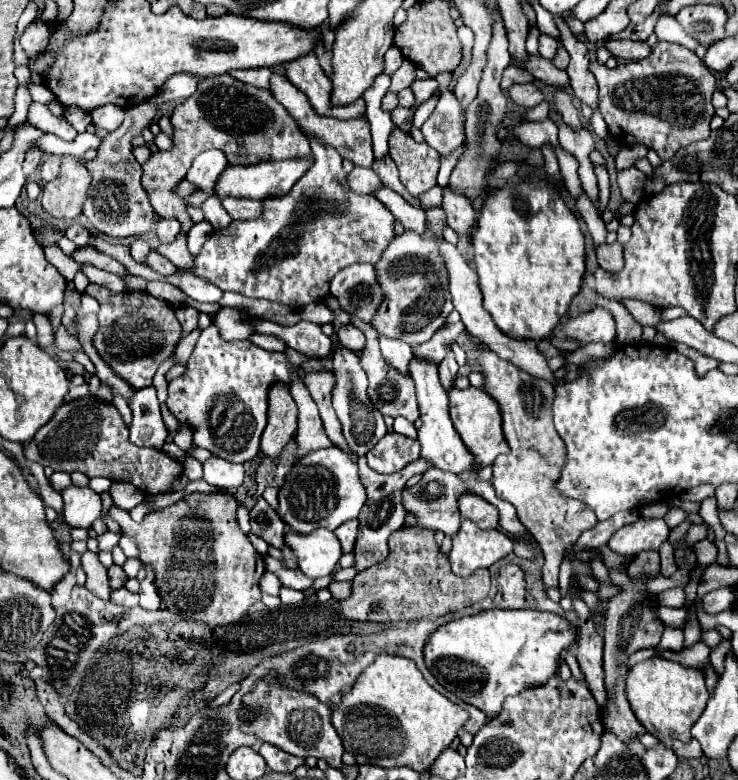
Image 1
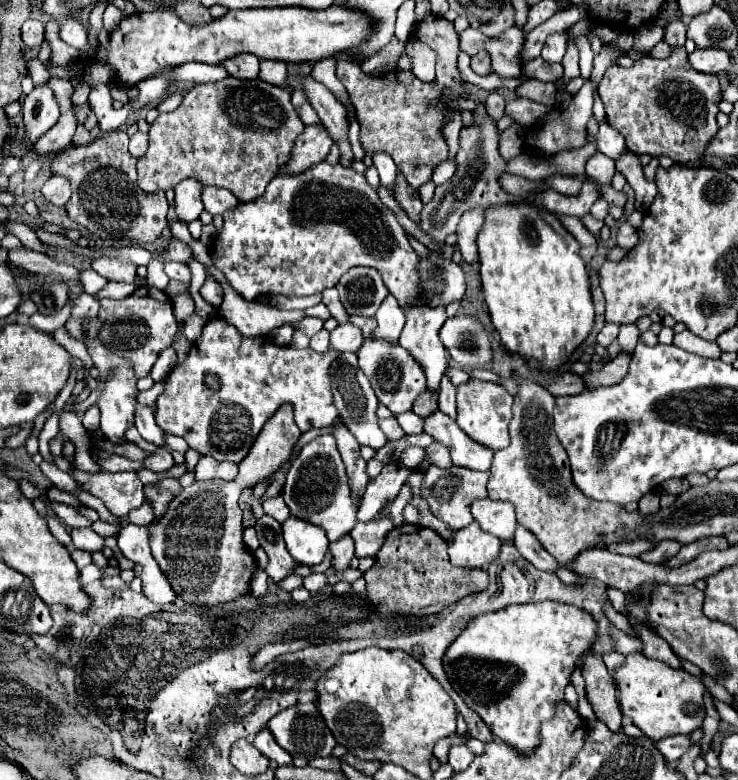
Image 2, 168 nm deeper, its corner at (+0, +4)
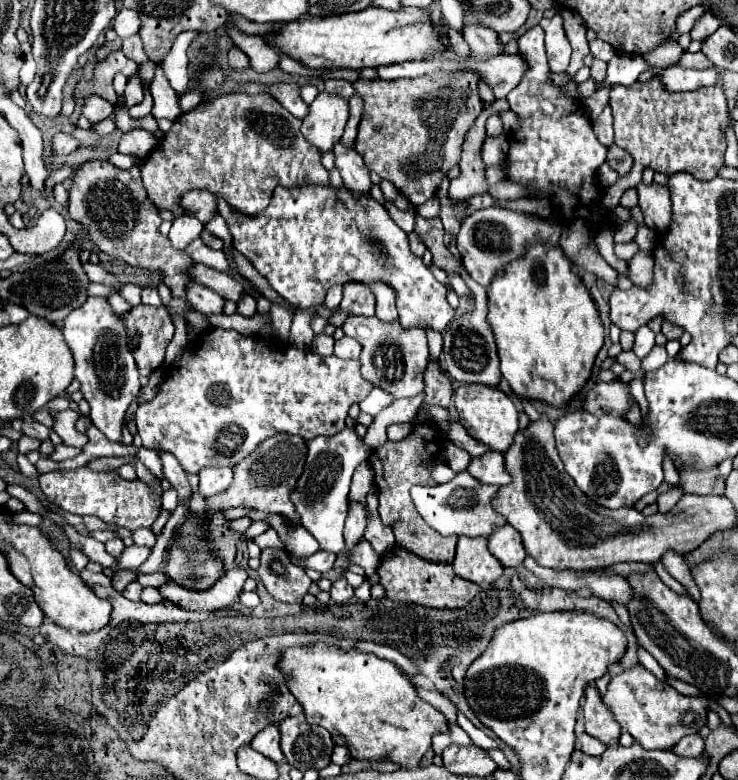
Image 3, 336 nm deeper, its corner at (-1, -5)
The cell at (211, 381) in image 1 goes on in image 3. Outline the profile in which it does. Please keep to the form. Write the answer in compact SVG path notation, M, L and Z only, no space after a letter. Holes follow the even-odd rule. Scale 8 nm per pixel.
M207 329L203 333L197 335L197 339L193 343L189 343L181 355L181 359L177 359L175 363L169 365L167 377L159 387L159 393L145 405L139 405L137 413L135 413L135 423L137 423L137 431L143 439L143 445L155 451L169 451L177 457L177 461L183 465L183 469L187 473L199 473L199 469L203 467L235 467L241 459L245 459L247 455L251 455L255 451L255 447L265 441L267 437L283 431L283 433L291 433L291 435L299 435L305 441L311 441L313 437L319 435L335 435L339 431L345 429L345 419L347 419L347 411L353 403L363 401L369 391L373 389L373 385L369 385L369 381L365 381L361 377L359 371L359 361L345 361L339 359L335 355L329 357L319 357L317 353L313 353L311 349L297 349L289 343L283 343L275 337L261 337L261 335L241 335L233 329Z

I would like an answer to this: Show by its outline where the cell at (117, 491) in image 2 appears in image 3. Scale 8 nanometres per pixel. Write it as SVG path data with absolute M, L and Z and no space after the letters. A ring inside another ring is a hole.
M79 467L73 471L51 471L41 475L41 491L47 495L51 503L59 509L75 513L75 515L95 515L105 523L137 529L137 527L151 527L161 511L157 499L151 497L149 487L135 479L125 481L113 473L95 473L89 467Z

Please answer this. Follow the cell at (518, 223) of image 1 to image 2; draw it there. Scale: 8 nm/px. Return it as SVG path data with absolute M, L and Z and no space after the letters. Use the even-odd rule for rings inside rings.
M504 204L486 210L484 228L478 234L478 252L484 300L502 346L528 362L534 360L546 372L558 370L594 328L590 282L576 238L546 210L538 210L532 204Z

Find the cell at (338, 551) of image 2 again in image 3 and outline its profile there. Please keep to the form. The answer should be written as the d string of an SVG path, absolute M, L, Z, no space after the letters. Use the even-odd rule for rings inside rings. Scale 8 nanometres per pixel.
M339 577L335 583L333 583L333 587L331 587L331 599L335 601L335 603L347 603L351 597L353 597L353 587L347 583L347 579L345 577Z

